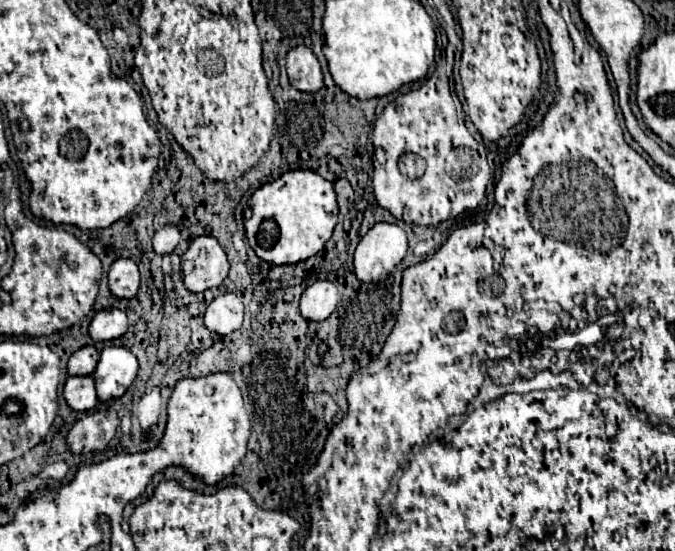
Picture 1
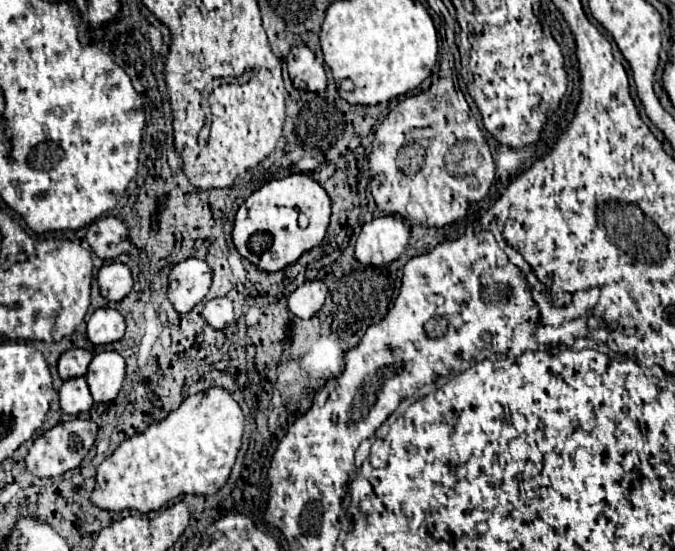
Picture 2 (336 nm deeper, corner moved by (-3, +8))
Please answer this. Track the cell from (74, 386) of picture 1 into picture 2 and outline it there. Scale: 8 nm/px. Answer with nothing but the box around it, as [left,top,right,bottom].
[59,376,93,416]

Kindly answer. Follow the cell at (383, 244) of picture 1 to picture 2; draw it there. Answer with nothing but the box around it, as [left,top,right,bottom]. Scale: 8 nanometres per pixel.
[355,216,409,266]

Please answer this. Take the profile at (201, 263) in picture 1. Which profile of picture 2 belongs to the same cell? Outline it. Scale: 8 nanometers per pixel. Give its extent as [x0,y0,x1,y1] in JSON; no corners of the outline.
[167,258,211,314]

